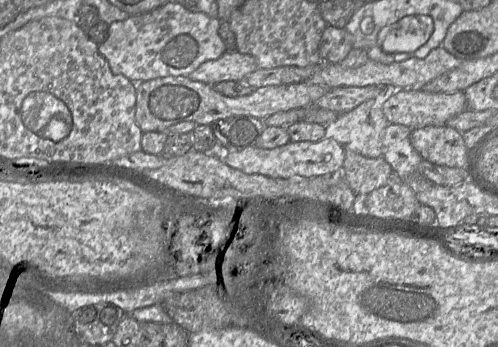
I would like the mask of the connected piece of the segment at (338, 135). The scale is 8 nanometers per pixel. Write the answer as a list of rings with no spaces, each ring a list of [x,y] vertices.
[[[370,99],[351,111],[339,114],[335,121],[326,125],[326,138],[366,158],[380,158],[383,157],[383,131],[388,124],[382,111],[382,100]]]

